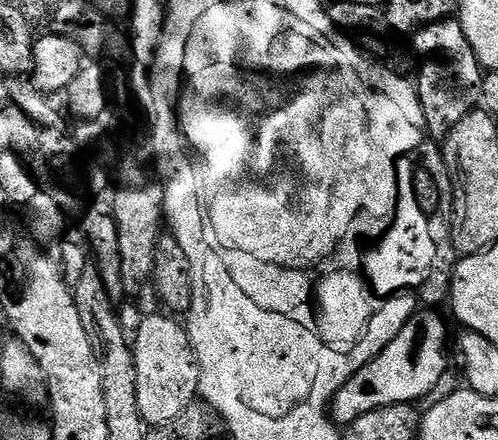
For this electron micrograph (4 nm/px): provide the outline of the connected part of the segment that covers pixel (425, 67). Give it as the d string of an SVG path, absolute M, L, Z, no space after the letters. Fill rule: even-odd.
M449 17L446 19L439 19L433 23L428 23L419 31L415 32L411 36L412 43L416 46L416 51L420 54L420 83L418 79L418 90L420 92L420 111L422 112L422 118L427 134L432 135L437 141L443 141L447 139L448 134L454 129L454 125L458 125L458 121L462 121L462 117L466 117L466 113L477 110L480 102L480 81L482 78L482 68L479 61L474 57L474 49L470 49L470 41L466 41L466 33L462 33L462 25L455 18Z

